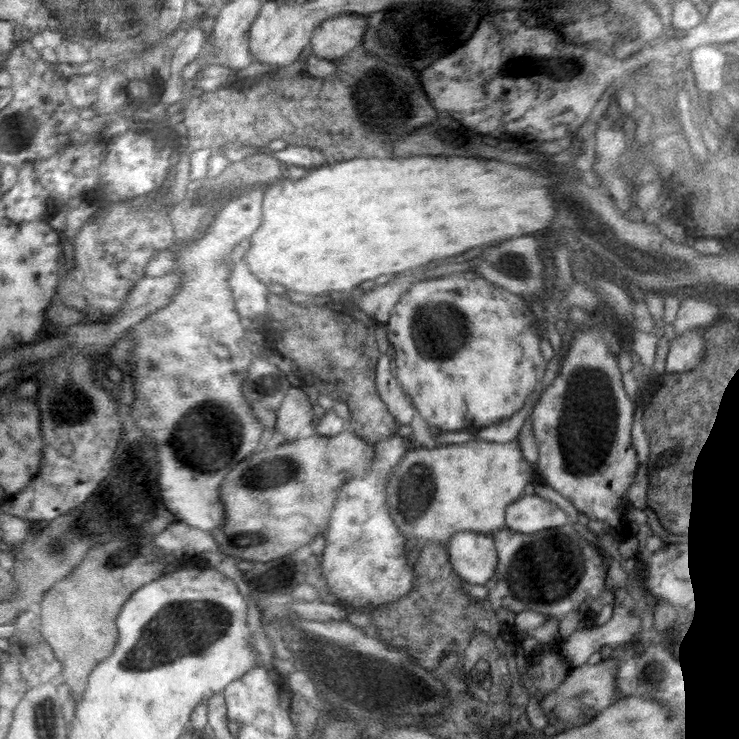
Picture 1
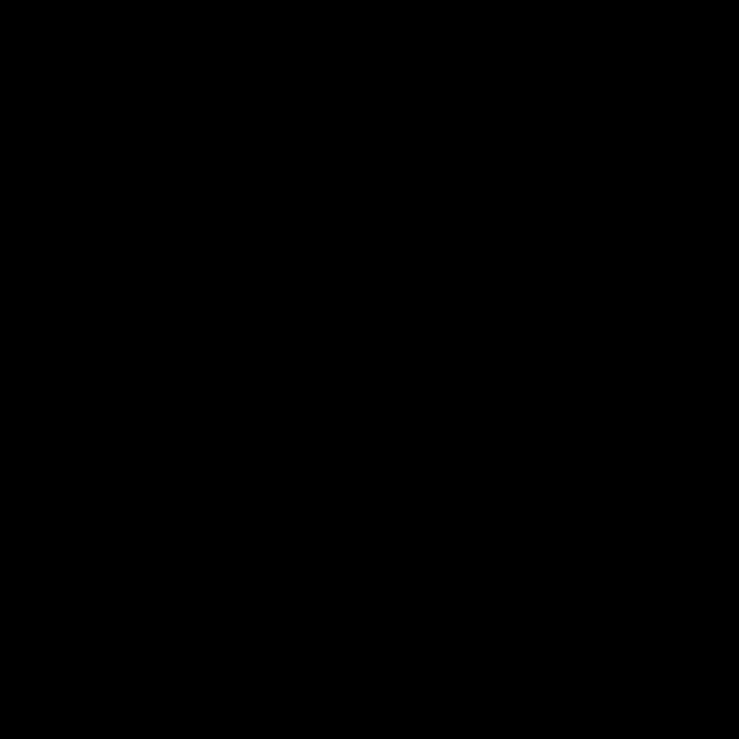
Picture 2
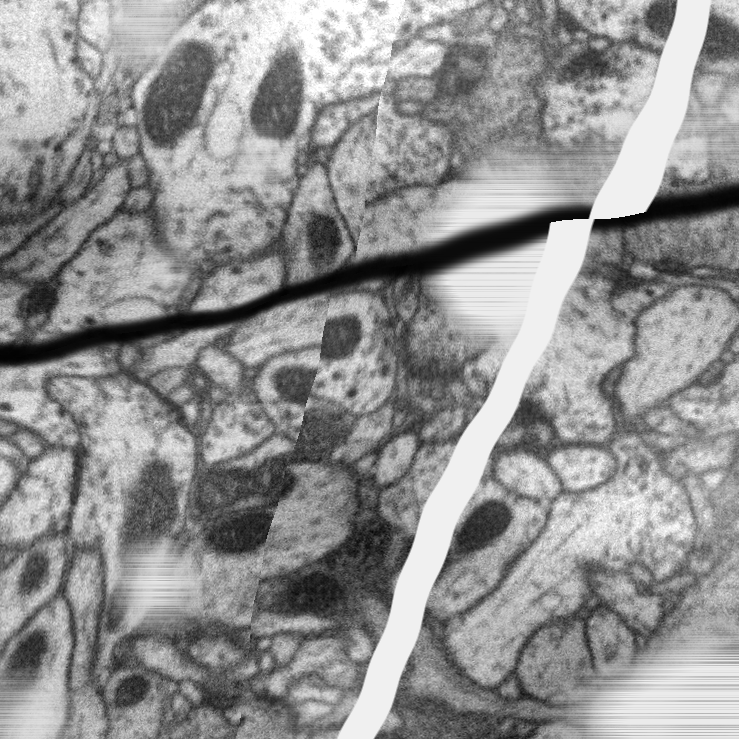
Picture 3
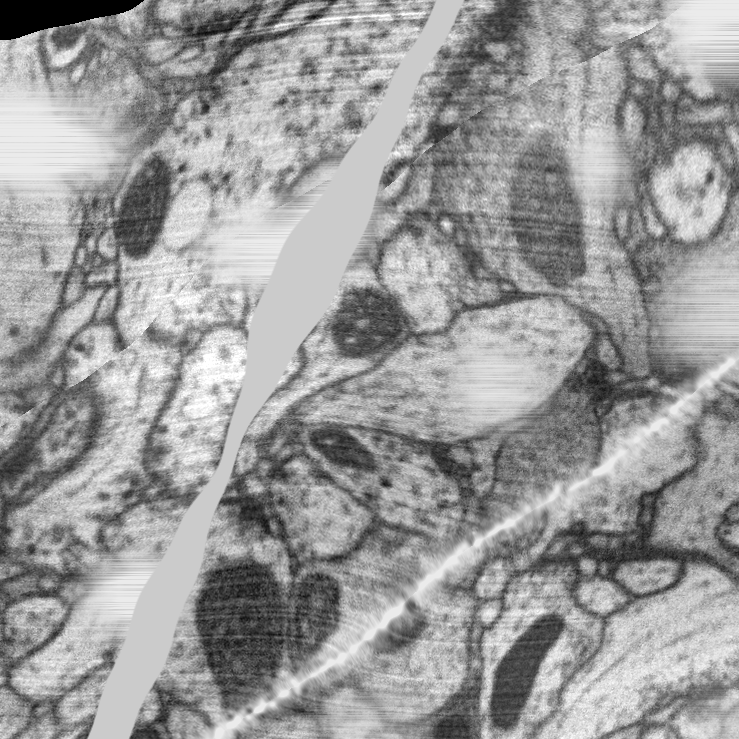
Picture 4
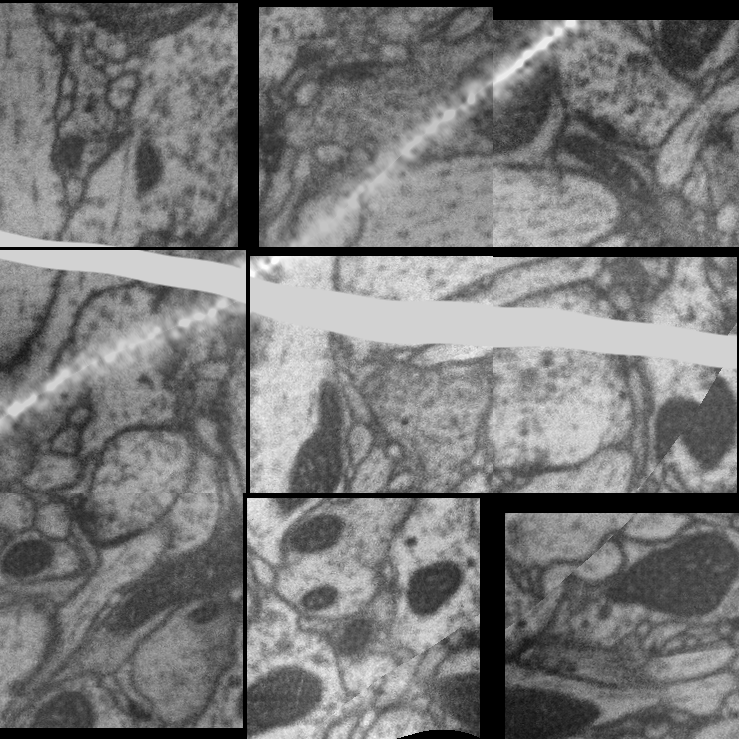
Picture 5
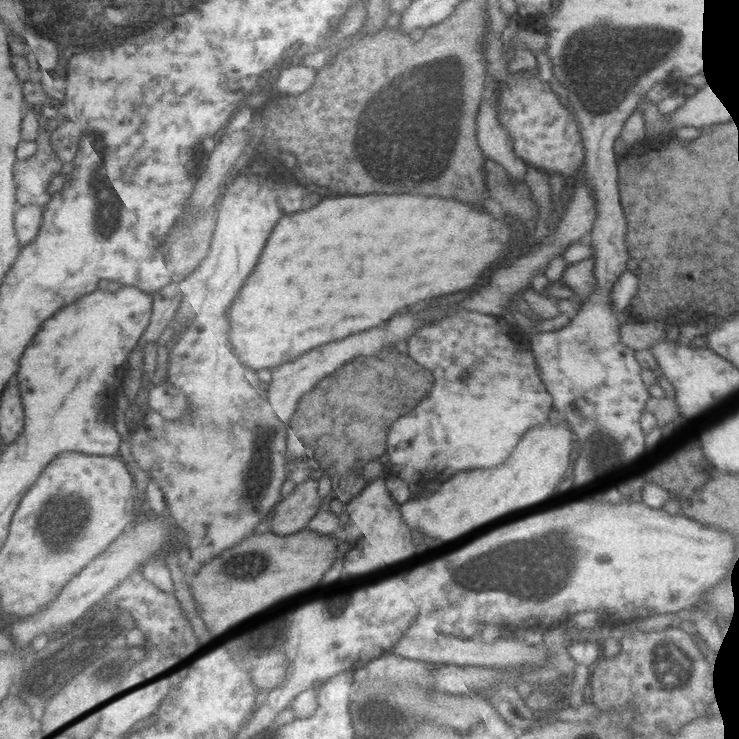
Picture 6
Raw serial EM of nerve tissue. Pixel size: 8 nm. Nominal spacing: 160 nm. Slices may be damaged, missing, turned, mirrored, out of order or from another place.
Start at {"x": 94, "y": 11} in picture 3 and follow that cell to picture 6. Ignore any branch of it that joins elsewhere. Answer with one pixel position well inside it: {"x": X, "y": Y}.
{"x": 44, "y": 55}

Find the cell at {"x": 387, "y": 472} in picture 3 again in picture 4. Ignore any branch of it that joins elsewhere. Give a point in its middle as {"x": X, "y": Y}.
{"x": 492, "y": 580}

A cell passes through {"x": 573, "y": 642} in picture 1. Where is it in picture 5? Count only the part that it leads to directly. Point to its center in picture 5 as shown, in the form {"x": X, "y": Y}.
{"x": 699, "y": 661}

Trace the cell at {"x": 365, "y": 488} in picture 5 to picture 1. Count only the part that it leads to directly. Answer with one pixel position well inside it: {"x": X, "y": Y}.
{"x": 295, "y": 413}

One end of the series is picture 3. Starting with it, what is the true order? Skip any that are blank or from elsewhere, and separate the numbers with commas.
3, 4, 6, 5, 1

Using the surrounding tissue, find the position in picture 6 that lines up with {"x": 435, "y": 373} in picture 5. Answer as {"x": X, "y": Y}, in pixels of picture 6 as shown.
{"x": 342, "y": 369}

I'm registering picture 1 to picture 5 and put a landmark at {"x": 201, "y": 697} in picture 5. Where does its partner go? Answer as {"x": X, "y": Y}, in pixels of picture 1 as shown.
{"x": 98, "y": 645}

